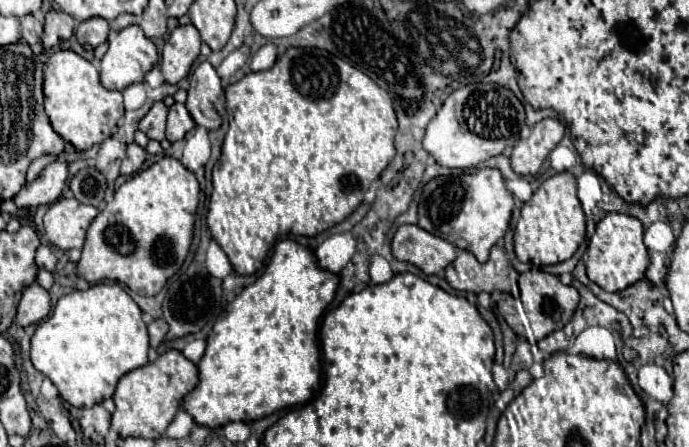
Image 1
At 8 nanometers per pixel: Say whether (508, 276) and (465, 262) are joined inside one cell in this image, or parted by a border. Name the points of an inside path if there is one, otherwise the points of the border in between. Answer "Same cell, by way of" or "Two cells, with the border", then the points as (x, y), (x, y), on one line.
Same cell, by way of (483, 278)

